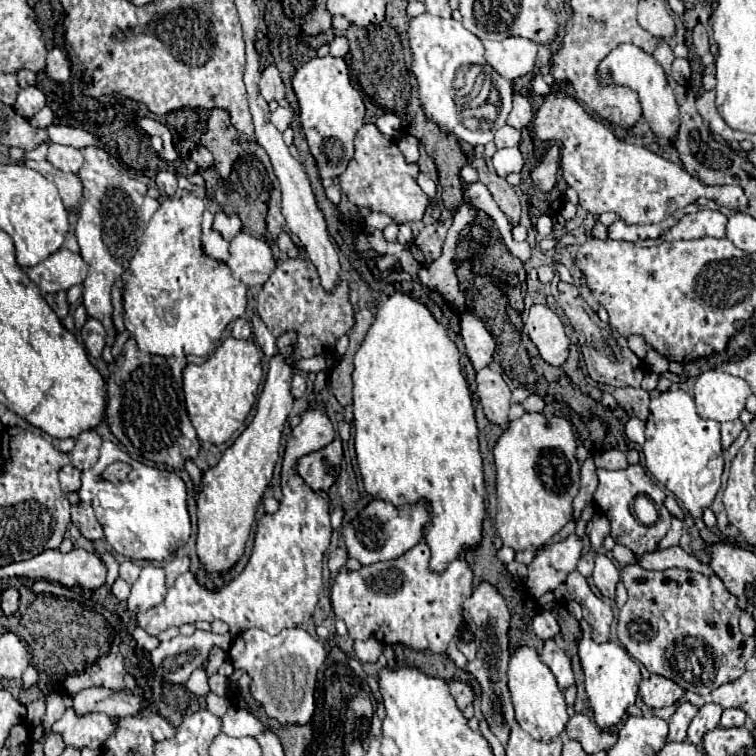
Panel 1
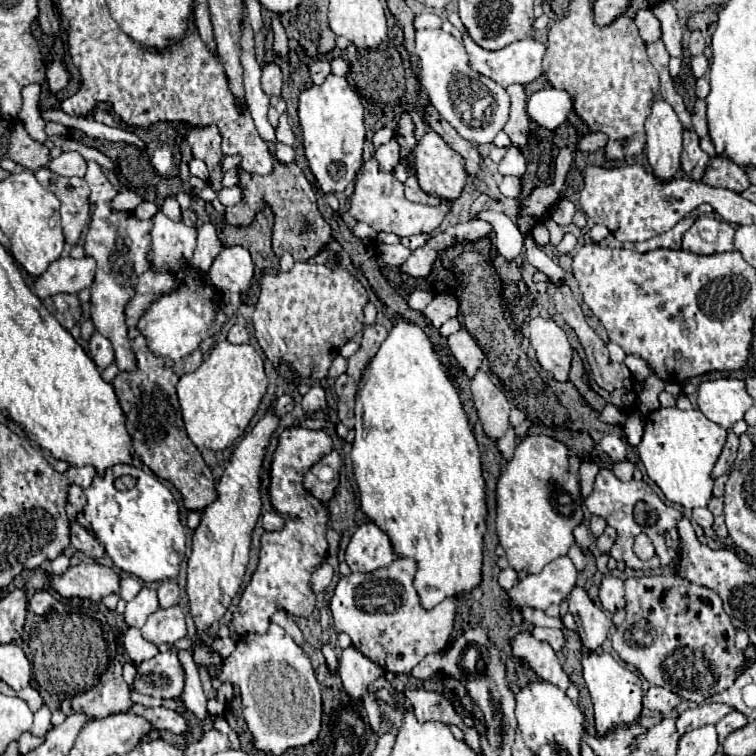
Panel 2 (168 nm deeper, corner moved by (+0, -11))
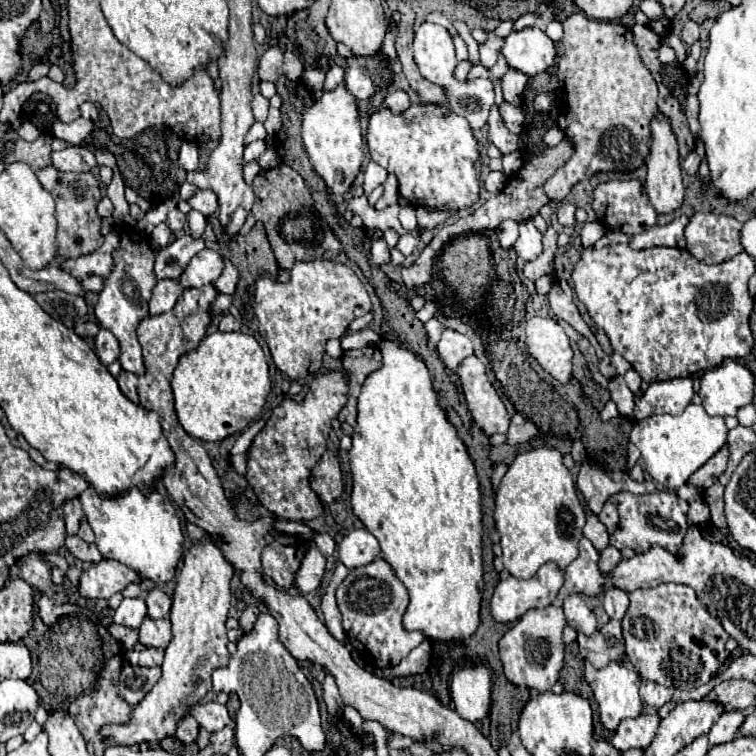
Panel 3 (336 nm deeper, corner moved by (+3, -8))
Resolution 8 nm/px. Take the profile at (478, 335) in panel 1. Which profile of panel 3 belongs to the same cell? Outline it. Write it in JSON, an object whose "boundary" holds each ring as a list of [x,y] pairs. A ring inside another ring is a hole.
{"boundary":[[[444,329],[442,331],[442,337],[436,345],[436,351],[442,359],[442,363],[450,369],[450,371],[456,371],[456,367],[460,365],[460,361],[468,355],[472,355],[472,341],[458,333],[458,331],[452,331],[452,329]]]}

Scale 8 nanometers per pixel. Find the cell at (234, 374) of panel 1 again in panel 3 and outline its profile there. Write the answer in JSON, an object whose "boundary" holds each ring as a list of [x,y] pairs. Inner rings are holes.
{"boundary":[[[214,331],[196,349],[180,357],[172,377],[172,391],[184,431],[200,441],[222,441],[248,427],[266,403],[270,375],[264,351],[252,335],[242,331]]]}

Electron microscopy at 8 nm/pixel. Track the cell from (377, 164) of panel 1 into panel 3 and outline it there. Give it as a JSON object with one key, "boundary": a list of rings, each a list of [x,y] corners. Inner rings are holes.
{"boundary":[[[406,207],[400,211],[400,223],[404,229],[416,229],[417,219],[414,213],[414,207]]]}

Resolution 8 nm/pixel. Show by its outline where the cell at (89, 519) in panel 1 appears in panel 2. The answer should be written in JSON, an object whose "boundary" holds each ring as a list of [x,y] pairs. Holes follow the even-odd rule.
{"boundary":[[[73,522],[71,524],[71,544],[81,550],[83,554],[99,560],[103,554],[105,554],[105,548],[101,546],[101,542],[95,538],[95,534],[87,528],[83,528],[81,524]]]}

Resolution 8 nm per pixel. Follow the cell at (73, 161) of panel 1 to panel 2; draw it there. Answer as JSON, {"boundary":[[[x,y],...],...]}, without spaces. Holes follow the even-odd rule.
{"boundary":[[[65,152],[59,158],[51,158],[49,170],[59,174],[59,176],[67,176],[67,178],[71,178],[71,176],[85,176],[87,162],[77,152]]]}

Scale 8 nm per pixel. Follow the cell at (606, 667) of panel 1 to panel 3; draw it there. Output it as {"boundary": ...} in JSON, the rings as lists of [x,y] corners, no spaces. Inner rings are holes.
{"boundary":[[[588,661],[584,665],[584,679],[594,691],[594,697],[600,705],[600,721],[608,731],[616,731],[618,723],[628,717],[638,717],[642,713],[642,699],[638,695],[640,675],[632,667],[624,667],[620,663],[610,663],[604,669],[594,669]]]}

